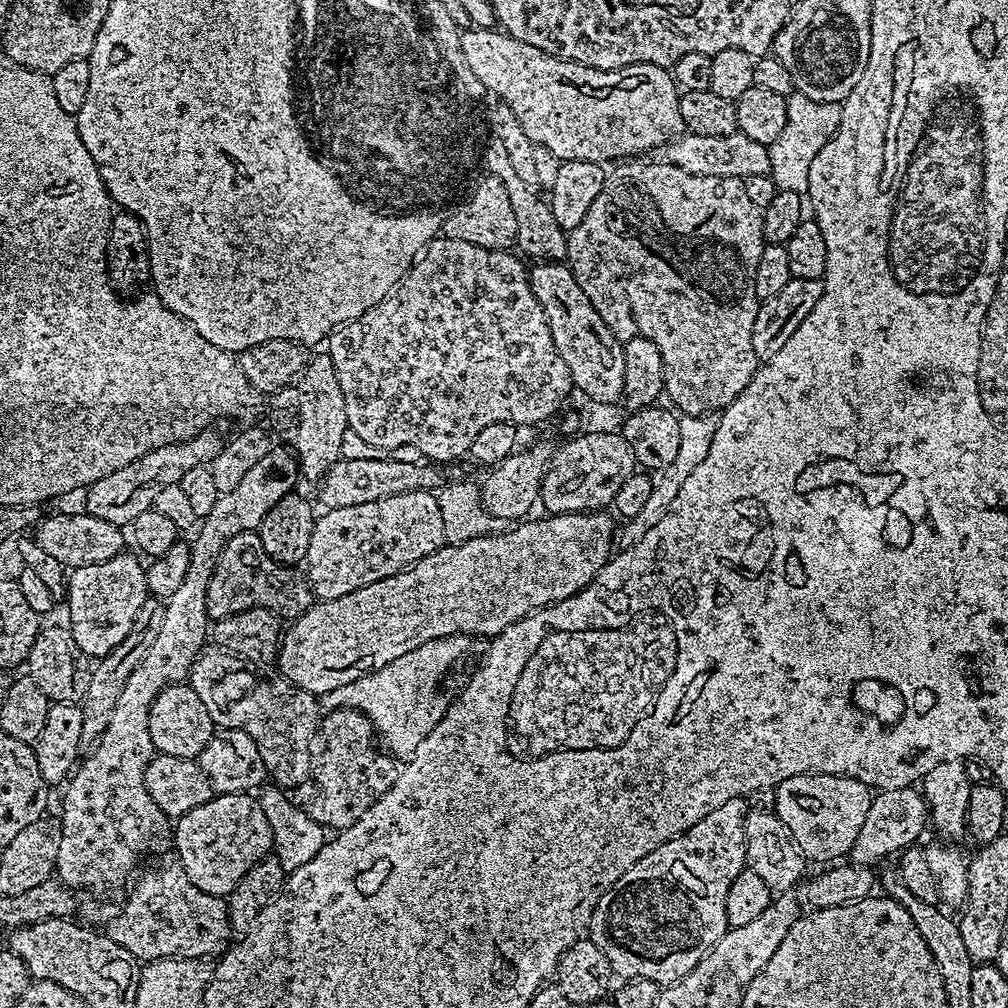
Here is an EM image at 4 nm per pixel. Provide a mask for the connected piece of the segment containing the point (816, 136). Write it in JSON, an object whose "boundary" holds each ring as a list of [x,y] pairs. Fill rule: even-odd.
{"boundary":[[[800,95],[793,97],[792,103],[789,105],[787,126],[772,145],[770,166],[779,179],[788,174],[788,187],[795,192],[804,194],[807,193],[807,188],[808,191],[810,188],[810,177],[813,175],[814,165],[817,163],[816,155],[823,150],[824,143],[835,134],[836,127],[840,124],[841,105],[836,102],[821,102],[816,98],[811,100],[808,96]]]}

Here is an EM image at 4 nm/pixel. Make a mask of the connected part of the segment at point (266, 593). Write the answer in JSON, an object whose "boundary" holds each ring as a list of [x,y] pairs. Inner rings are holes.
{"boundary":[[[259,531],[232,536],[208,580],[206,606],[209,617],[217,622],[238,617],[252,608],[268,608],[272,613],[281,614],[294,607],[300,600],[300,588],[288,568],[291,567],[287,563],[276,560],[264,548]]]}

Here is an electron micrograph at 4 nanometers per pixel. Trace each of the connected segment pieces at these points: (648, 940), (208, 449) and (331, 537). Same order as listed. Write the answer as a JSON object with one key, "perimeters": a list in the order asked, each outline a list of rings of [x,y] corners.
{"perimeters":[[[[739,796],[730,798],[730,802],[722,802],[722,806],[712,807],[702,819],[694,822],[694,826],[690,826],[680,835],[662,842],[662,846],[650,850],[650,854],[646,854],[646,858],[634,862],[634,866],[630,866],[630,870],[623,872],[611,886],[605,888],[604,893],[600,895],[600,900],[596,903],[596,908],[592,911],[591,916],[587,917],[586,932],[594,942],[594,946],[598,946],[598,950],[602,950],[602,954],[606,954],[612,971],[617,977],[620,975],[626,976],[624,978],[645,980],[652,986],[657,986],[656,984],[671,986],[678,983],[684,976],[689,976],[694,970],[694,966],[698,966],[698,962],[702,962],[704,955],[726,935],[730,927],[726,918],[726,894],[730,894],[730,886],[734,886],[734,880],[746,871],[748,864],[748,830],[746,827],[750,820],[748,802],[745,797]]],[[[205,430],[198,436],[185,439],[182,444],[167,444],[155,448],[150,454],[142,454],[142,458],[130,462],[130,466],[114,470],[114,474],[106,474],[86,488],[63,492],[58,498],[59,511],[71,516],[84,512],[87,516],[102,518],[117,526],[131,525],[132,521],[138,518],[138,514],[155,505],[161,490],[171,484],[178,484],[182,474],[186,474],[190,466],[208,464],[214,459],[222,447],[222,440],[214,433],[215,431]]],[[[431,491],[396,493],[374,502],[362,502],[358,506],[329,507],[326,512],[324,517],[321,515],[316,521],[306,559],[312,567],[314,579],[337,584],[344,592],[353,592],[362,586],[370,586],[370,582],[398,574],[403,568],[426,558],[426,554],[441,548],[446,540],[442,510],[438,510],[438,502]]]]}

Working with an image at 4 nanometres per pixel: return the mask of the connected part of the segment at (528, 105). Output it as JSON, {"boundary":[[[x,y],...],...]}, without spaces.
{"boundary":[[[478,27],[471,31],[461,31],[460,36],[463,53],[474,74],[488,90],[496,91],[501,96],[499,99],[512,108],[533,143],[546,146],[546,150],[562,162],[585,160],[604,166],[607,160],[624,162],[629,158],[640,158],[643,152],[663,149],[685,127],[680,113],[680,92],[672,81],[673,73],[667,68],[659,68],[657,64],[631,64],[610,70],[591,68],[546,54],[503,31]]]}

